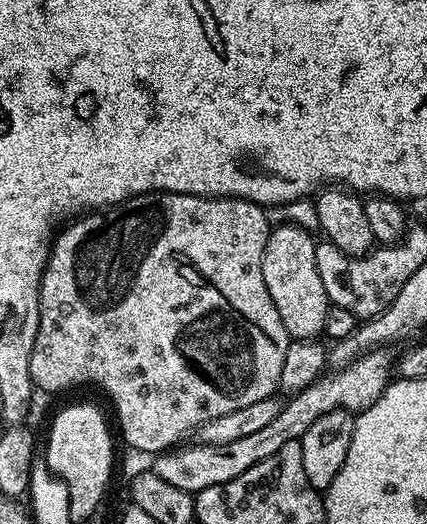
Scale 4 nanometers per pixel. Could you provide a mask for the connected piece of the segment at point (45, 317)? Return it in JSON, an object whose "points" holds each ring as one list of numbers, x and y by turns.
{"points":[[151,191,148,195,135,195,124,203,116,203,114,207,99,209,79,218,83,217,69,224,56,239,54,236,39,280,39,328,29,361,31,382,38,390,40,387,43,391,63,391,78,383,96,383,103,387,119,414,124,441,135,451,154,453,166,452,182,444,182,439,190,431,198,432,214,419,245,409,245,405,253,405,253,401,261,401,280,390,289,336,281,321,281,313,277,313,277,305,273,305,273,297,269,297,269,289,265,289,263,254,269,222,268,212,260,204,250,203,247,199]]}

